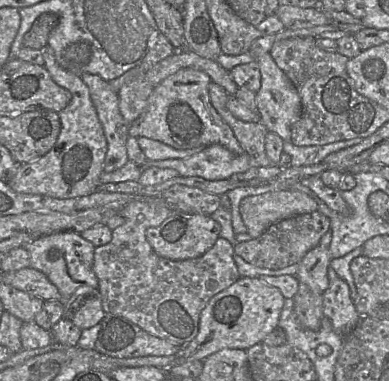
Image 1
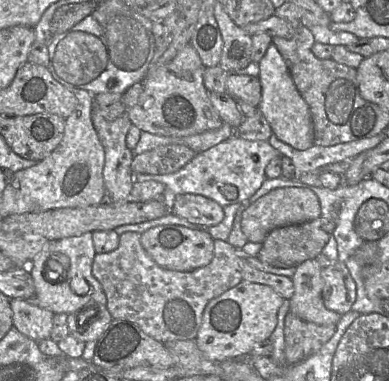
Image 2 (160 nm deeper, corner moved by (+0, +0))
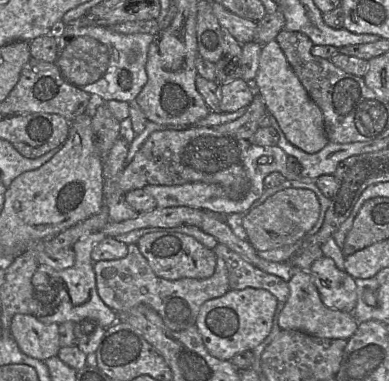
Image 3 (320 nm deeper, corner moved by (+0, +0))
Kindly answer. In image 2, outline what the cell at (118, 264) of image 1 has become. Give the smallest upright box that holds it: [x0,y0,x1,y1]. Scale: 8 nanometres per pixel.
[92,232,243,343]

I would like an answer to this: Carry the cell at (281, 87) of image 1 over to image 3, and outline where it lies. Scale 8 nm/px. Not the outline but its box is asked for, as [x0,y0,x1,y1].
[253,40,329,154]

